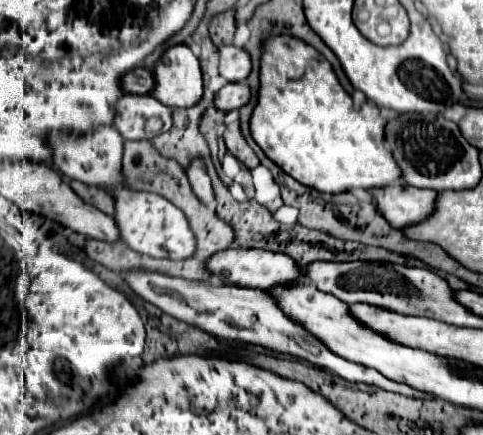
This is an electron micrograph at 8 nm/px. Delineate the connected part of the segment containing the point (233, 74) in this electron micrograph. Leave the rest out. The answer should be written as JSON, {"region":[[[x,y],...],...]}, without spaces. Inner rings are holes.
{"region":[[[220,46],[218,56],[218,74],[226,78],[226,82],[240,82],[248,78],[252,64],[246,50],[240,46]]]}

